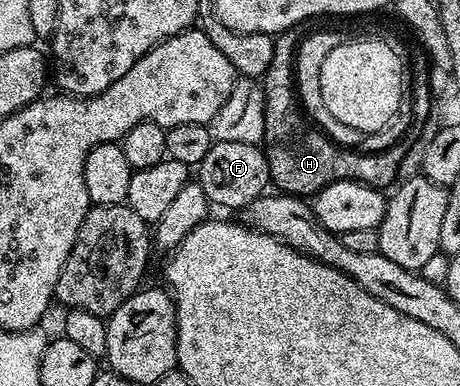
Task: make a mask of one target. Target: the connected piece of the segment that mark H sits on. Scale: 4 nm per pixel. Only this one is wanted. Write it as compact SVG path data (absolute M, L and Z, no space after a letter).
M299 26L281 31L275 36L274 61L270 61L270 69L266 69L262 76L266 113L262 150L268 162L271 186L277 192L297 197L315 197L322 189L326 189L326 185L334 185L338 181L354 181L377 189L391 188L401 178L400 166L403 165L404 159L409 158L407 142L397 141L384 151L361 151L341 147L306 118L298 102L294 66L296 48L305 34L305 28Z

